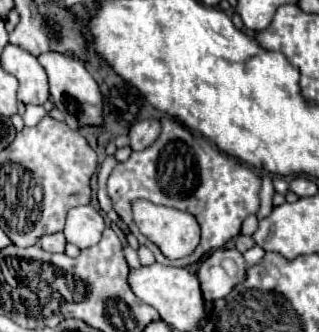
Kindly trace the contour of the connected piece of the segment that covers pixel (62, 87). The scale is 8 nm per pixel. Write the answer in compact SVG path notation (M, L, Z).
M44 53L38 57L40 65L48 73L50 81L50 95L54 105L64 113L66 123L70 129L78 131L88 125L100 125L104 121L104 103L102 103L102 93L94 77L88 73L88 69L74 57L66 57L62 53Z

